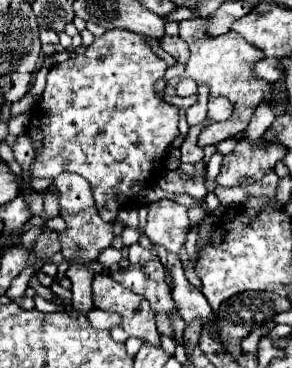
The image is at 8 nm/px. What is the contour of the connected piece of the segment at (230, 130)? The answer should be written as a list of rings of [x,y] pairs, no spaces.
[[[194,18],[194,20],[184,20],[180,22],[180,38],[188,44],[190,58],[186,64],[186,78],[192,78],[198,86],[208,86],[210,96],[218,98],[224,96],[232,102],[234,106],[234,116],[224,120],[224,122],[208,122],[202,126],[202,132],[198,136],[198,146],[204,148],[208,144],[218,144],[224,138],[236,136],[238,132],[244,132],[256,106],[264,100],[272,100],[272,84],[264,80],[256,80],[252,76],[252,68],[258,60],[264,58],[264,54],[248,44],[240,34],[236,32],[226,32],[216,38],[208,38],[204,28],[206,20],[204,18]]]

